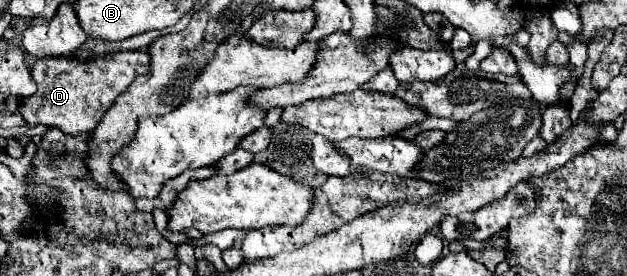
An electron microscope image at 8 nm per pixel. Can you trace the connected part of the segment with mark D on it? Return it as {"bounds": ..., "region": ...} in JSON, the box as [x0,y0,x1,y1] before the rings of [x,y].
{"bounds":[19,49,149,135],"region":[[[145,49],[97,55],[87,61],[71,57],[37,59],[31,69],[31,75],[37,83],[37,91],[35,95],[21,99],[19,115],[29,127],[57,127],[69,135],[91,133],[103,119],[105,111],[115,103],[117,93],[121,93],[121,89],[127,89],[137,75],[145,75],[147,71],[149,55]]]}

